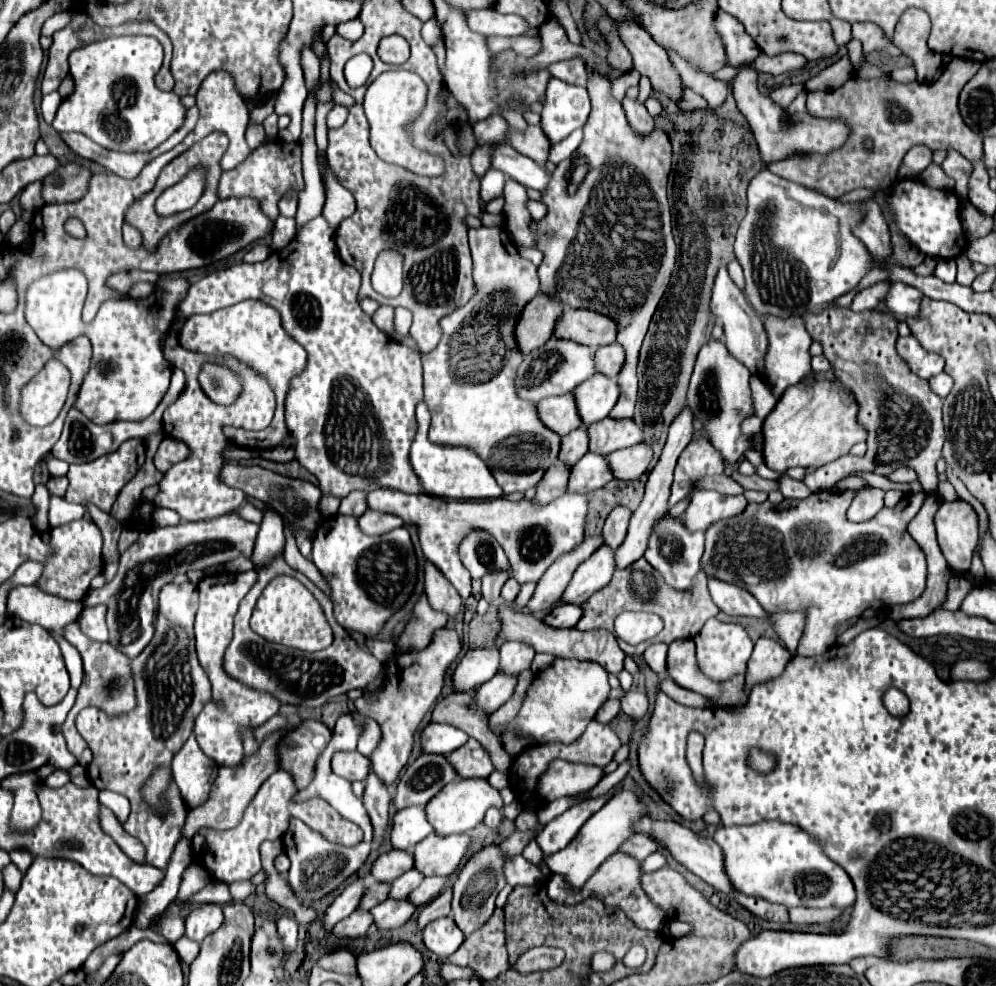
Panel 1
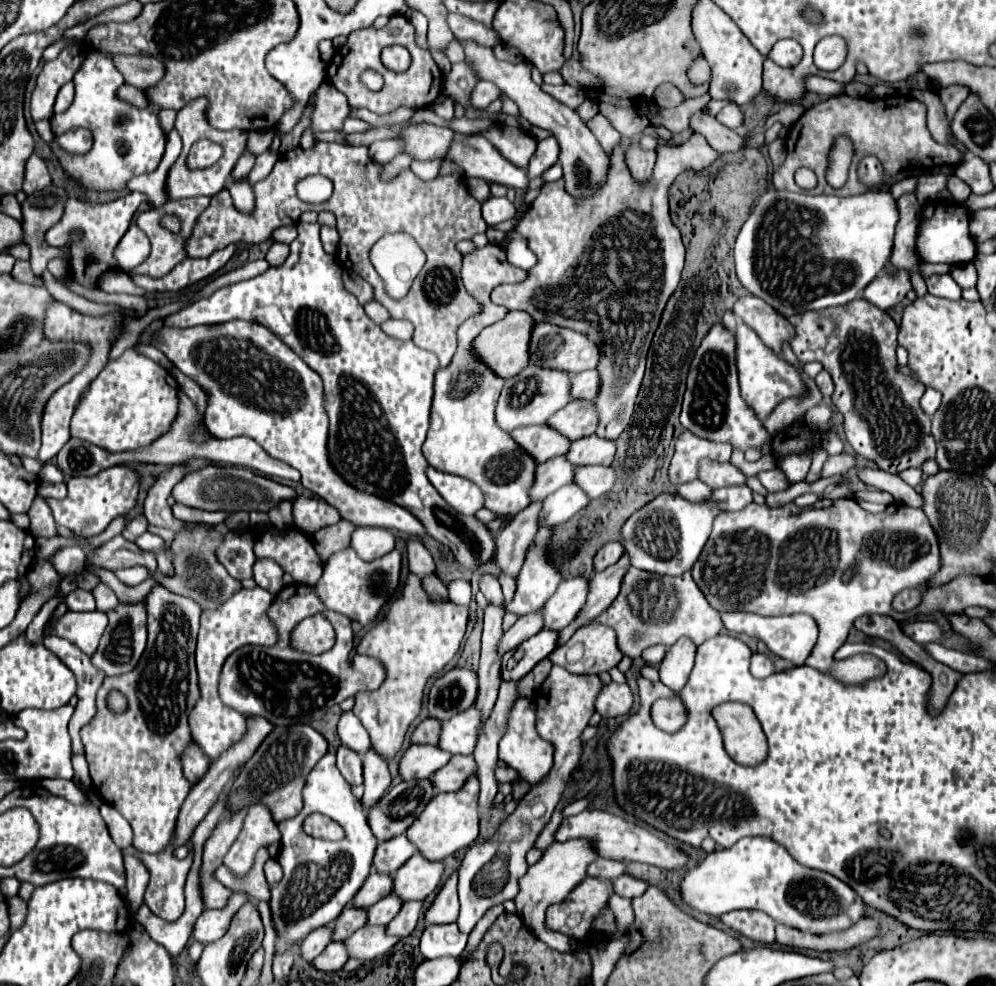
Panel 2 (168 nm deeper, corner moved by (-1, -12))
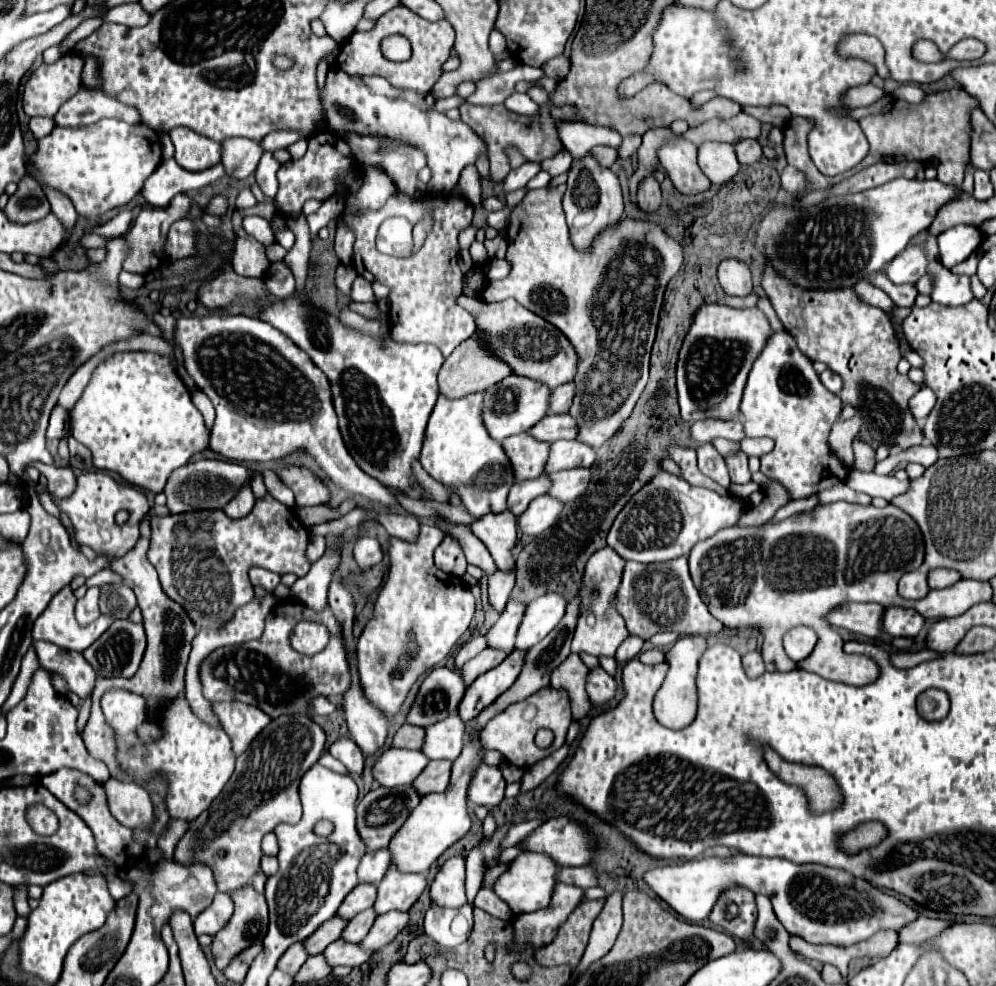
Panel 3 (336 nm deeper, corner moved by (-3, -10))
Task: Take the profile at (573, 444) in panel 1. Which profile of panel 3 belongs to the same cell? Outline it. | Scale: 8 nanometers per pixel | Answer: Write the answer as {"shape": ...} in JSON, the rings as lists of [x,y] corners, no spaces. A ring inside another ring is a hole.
{"shape":[[[541,474],[539,478],[535,480],[527,480],[527,482],[517,482],[511,490],[509,490],[509,496],[507,496],[507,510],[515,516],[519,516],[527,504],[531,500],[535,500],[537,496],[541,494],[547,494],[551,482],[547,478],[547,474]]]}

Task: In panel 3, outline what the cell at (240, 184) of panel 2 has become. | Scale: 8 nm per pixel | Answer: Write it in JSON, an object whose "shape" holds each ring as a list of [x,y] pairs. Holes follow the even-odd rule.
{"shape":[[[245,216],[243,218],[243,228],[247,234],[251,234],[255,240],[259,240],[265,248],[275,244],[275,236],[273,230],[269,226],[267,220],[263,220],[261,216]]]}

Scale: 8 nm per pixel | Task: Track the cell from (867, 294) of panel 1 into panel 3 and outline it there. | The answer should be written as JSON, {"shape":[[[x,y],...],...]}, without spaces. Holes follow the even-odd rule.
{"shape":[[[907,246],[907,250],[903,250],[903,254],[899,254],[899,258],[895,258],[885,272],[895,284],[915,284],[927,272],[927,256],[923,254],[923,246]]]}

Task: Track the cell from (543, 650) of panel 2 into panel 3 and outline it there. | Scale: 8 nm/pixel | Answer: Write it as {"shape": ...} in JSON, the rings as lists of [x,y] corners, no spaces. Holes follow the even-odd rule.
{"shape":[[[511,652],[499,666],[485,672],[467,688],[467,694],[459,704],[459,718],[463,718],[463,722],[477,718],[485,706],[489,706],[499,694],[503,694],[515,682],[523,666],[523,656],[525,652]]]}

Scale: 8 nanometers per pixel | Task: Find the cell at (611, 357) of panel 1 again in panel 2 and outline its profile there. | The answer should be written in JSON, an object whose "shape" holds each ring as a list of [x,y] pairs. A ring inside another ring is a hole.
{"shape":[[[585,370],[573,376],[571,380],[571,396],[573,398],[585,398],[585,400],[593,400],[601,388],[601,378],[597,376],[597,370]]]}

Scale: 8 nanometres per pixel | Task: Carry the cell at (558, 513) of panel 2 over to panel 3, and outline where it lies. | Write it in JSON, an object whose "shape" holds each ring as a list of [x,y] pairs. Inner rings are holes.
{"shape":[[[547,494],[535,498],[527,510],[519,516],[517,524],[519,524],[519,530],[527,536],[539,536],[541,532],[545,532],[547,528],[551,528],[557,520],[559,520],[559,514],[563,510],[563,504]]]}

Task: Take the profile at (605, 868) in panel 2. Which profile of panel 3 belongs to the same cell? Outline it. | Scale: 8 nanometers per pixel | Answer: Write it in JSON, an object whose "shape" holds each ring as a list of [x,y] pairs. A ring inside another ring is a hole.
{"shape":[[[579,866],[579,868],[559,868],[559,880],[563,884],[575,884],[579,888],[591,888],[597,886],[597,878],[593,868]]]}

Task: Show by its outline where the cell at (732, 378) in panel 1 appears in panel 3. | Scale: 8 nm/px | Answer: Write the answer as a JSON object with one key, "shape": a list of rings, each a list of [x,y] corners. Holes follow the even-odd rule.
{"shape":[[[703,304],[695,312],[695,322],[683,338],[677,362],[677,396],[681,418],[695,422],[701,418],[731,420],[739,412],[739,402],[747,374],[759,350],[773,334],[767,316],[757,308],[731,308],[725,304]]]}

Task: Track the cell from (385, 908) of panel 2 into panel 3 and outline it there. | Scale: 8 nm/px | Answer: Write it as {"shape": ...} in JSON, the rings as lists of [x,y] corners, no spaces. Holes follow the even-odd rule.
{"shape":[[[371,908],[359,912],[355,918],[351,918],[351,920],[347,922],[347,930],[343,930],[341,938],[343,938],[345,942],[359,942],[359,940],[363,940],[363,938],[367,936],[369,928],[373,926],[375,916],[377,916],[377,914],[375,914],[375,910],[371,910]]]}

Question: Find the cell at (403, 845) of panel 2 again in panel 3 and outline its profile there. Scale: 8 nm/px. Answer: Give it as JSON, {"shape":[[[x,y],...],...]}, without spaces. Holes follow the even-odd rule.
{"shape":[[[377,850],[377,852],[365,854],[357,870],[359,884],[379,884],[389,864],[391,864],[389,850]]]}

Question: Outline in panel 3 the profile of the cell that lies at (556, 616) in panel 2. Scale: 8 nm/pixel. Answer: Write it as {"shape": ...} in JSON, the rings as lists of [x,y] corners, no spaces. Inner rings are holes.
{"shape":[[[545,594],[529,602],[515,636],[515,648],[529,650],[537,642],[541,642],[563,618],[565,606],[567,602],[561,594]]]}

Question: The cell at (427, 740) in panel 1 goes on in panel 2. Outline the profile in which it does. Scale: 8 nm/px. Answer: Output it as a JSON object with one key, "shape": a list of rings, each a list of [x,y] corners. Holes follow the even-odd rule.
{"shape":[[[413,744],[405,750],[399,772],[403,780],[411,778],[429,778],[437,770],[441,770],[449,762],[451,754],[441,750],[439,746],[429,746],[429,744]]]}

